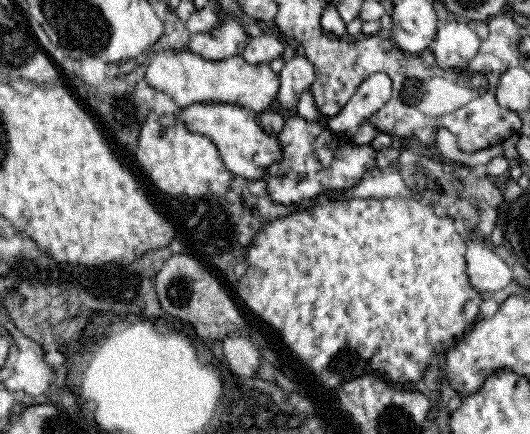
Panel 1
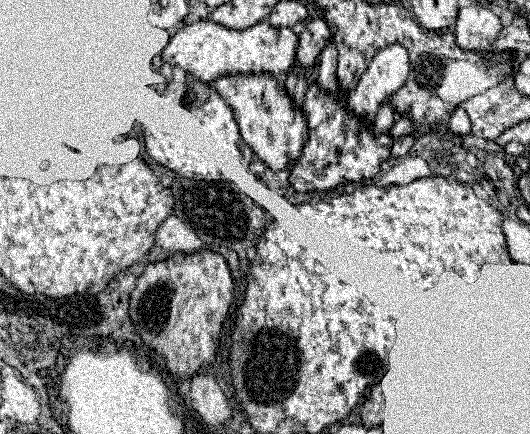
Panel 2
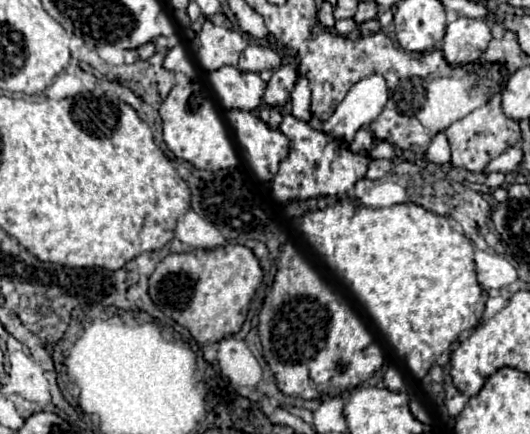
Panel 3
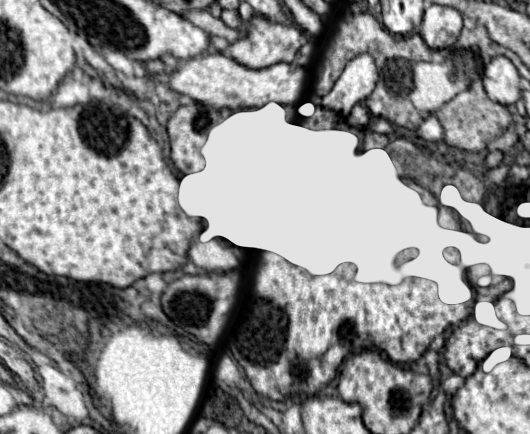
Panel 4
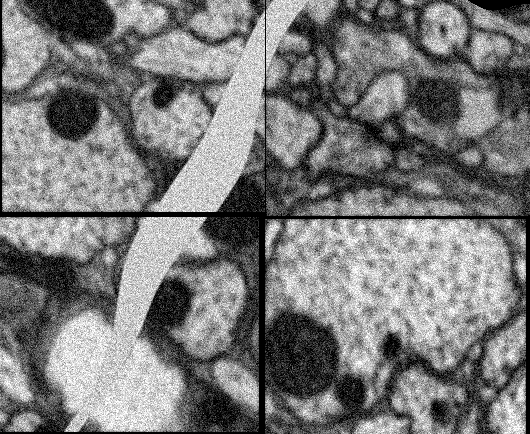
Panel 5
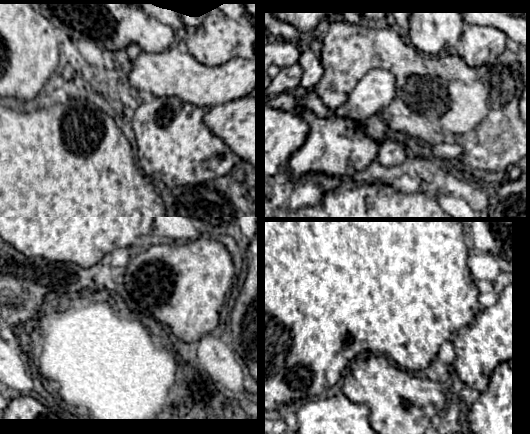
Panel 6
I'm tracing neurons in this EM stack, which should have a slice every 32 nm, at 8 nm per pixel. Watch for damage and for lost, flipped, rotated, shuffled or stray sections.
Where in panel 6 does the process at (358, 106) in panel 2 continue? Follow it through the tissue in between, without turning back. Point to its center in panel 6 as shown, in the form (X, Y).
(375, 91)

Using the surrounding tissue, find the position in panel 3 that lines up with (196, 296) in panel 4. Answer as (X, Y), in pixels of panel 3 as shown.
(181, 275)

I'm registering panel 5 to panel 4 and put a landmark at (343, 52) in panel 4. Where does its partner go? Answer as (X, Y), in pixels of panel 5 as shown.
(371, 66)

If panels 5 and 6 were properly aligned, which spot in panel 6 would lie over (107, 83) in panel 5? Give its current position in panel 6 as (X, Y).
(113, 97)

